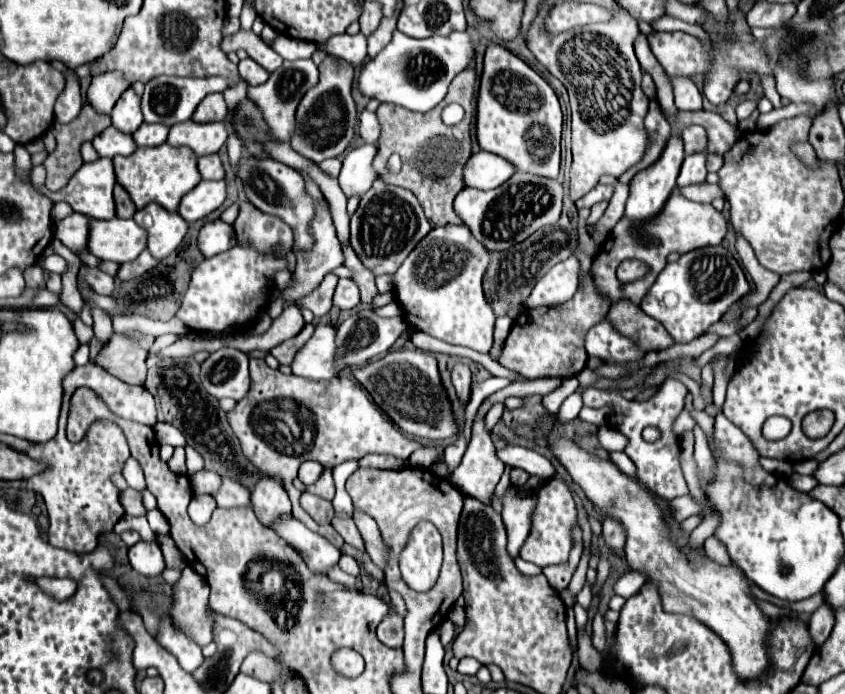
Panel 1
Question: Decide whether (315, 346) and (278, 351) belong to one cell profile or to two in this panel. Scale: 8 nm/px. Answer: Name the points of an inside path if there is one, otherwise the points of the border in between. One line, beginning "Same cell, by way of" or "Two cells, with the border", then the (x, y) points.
Two cells, with the border (289, 365), (294, 360), (295, 354), (305, 345), (305, 342), (308, 341), (308, 339), (310, 339), (310, 337), (313, 335), (314, 328)

